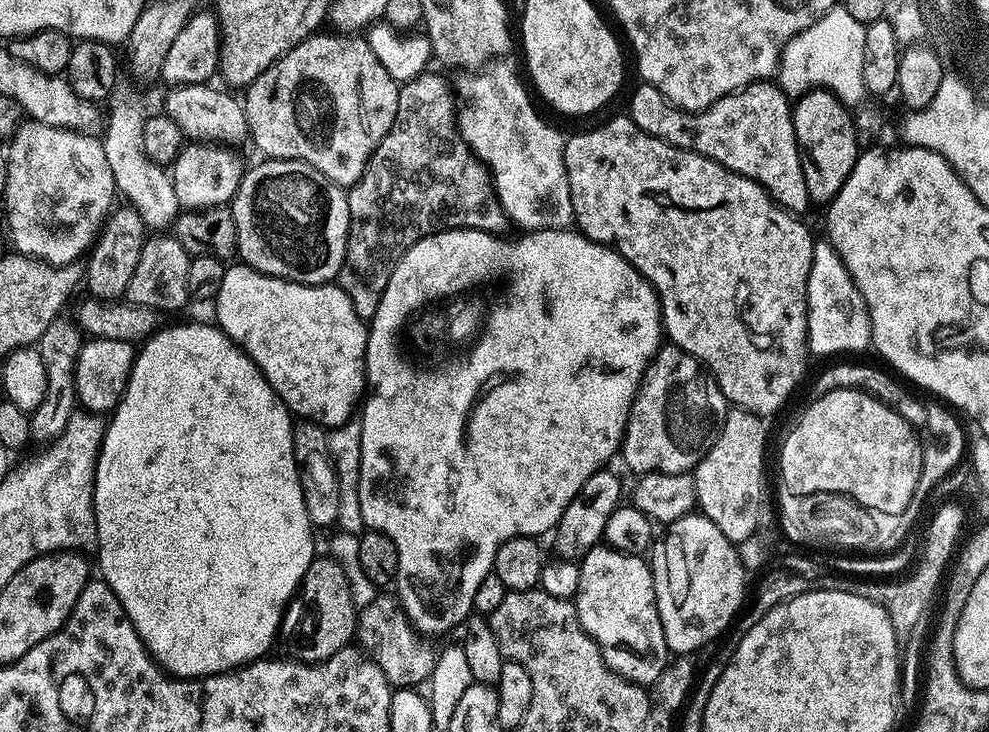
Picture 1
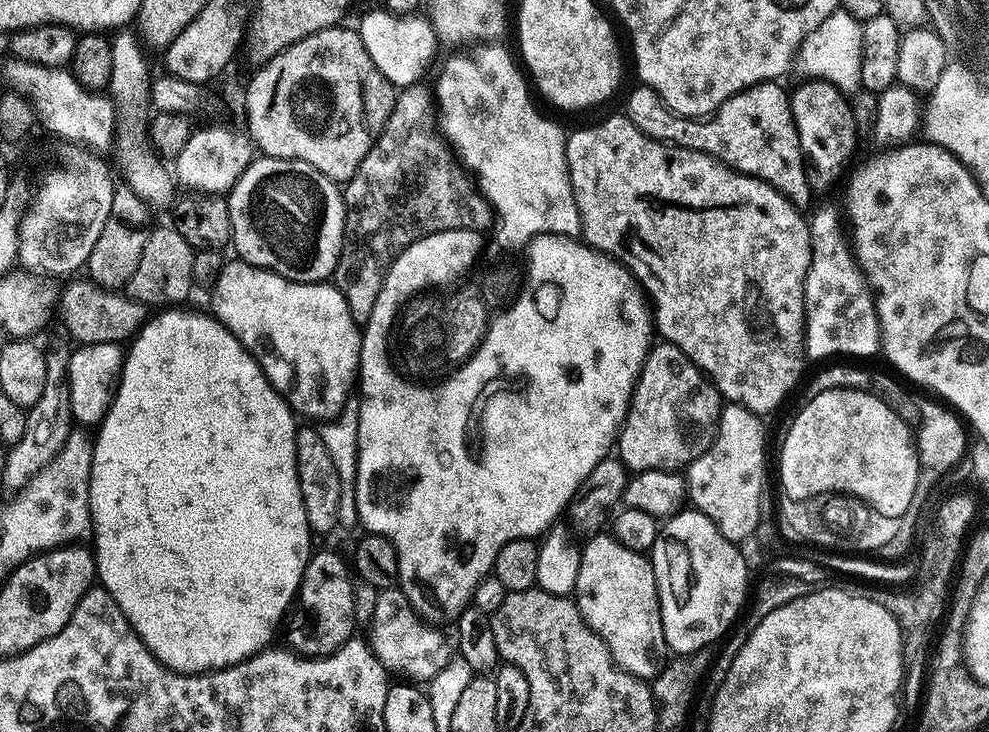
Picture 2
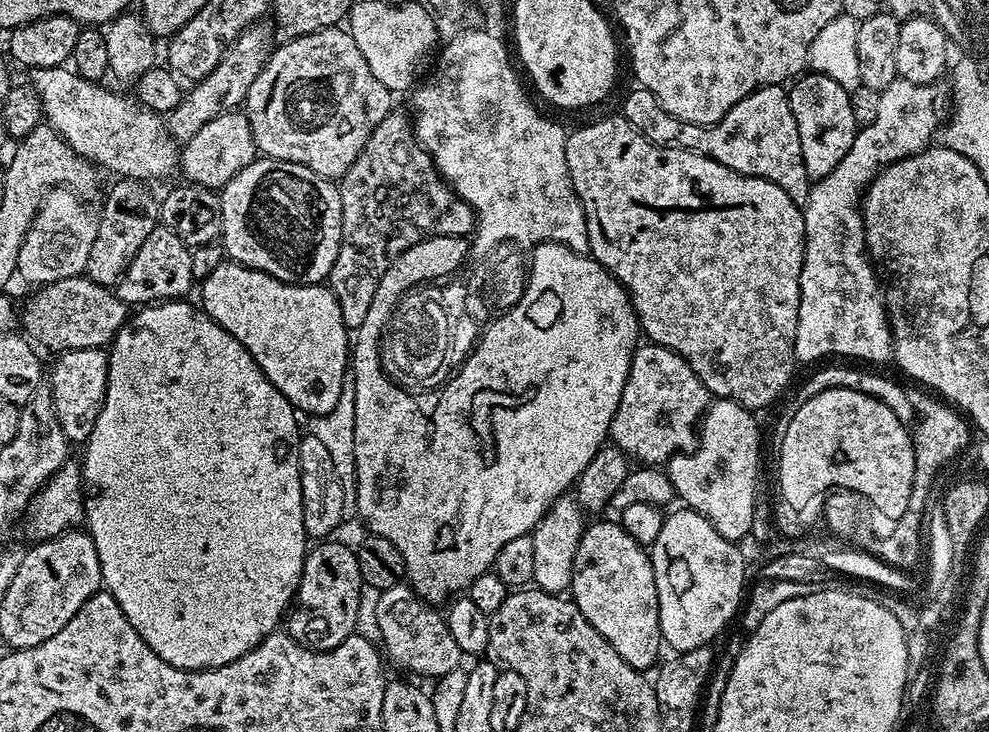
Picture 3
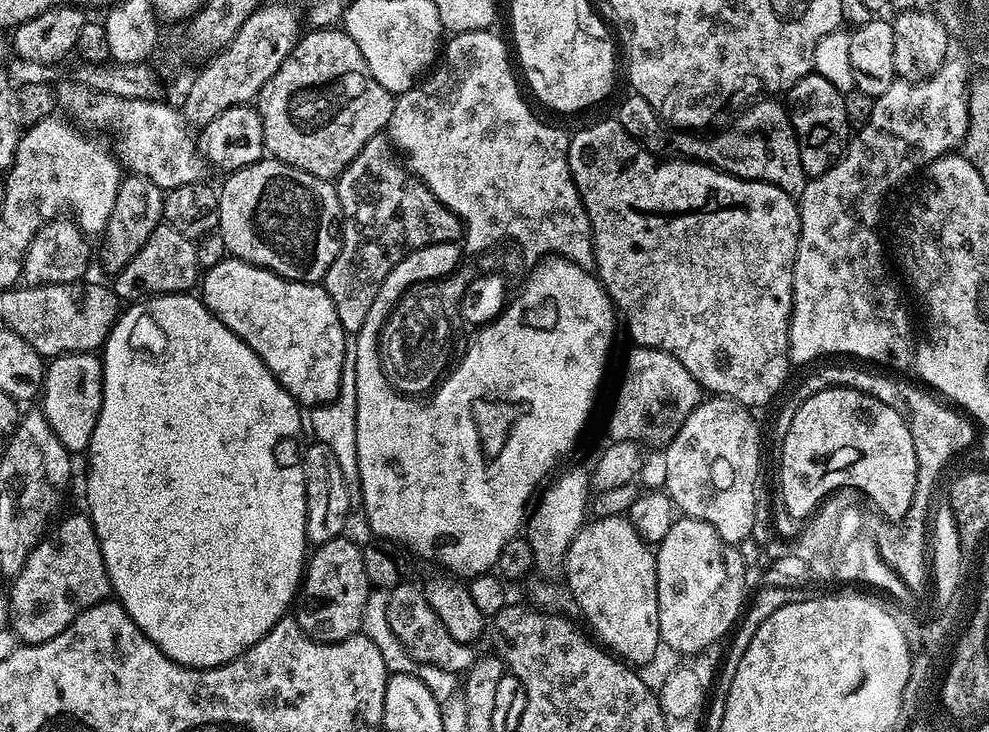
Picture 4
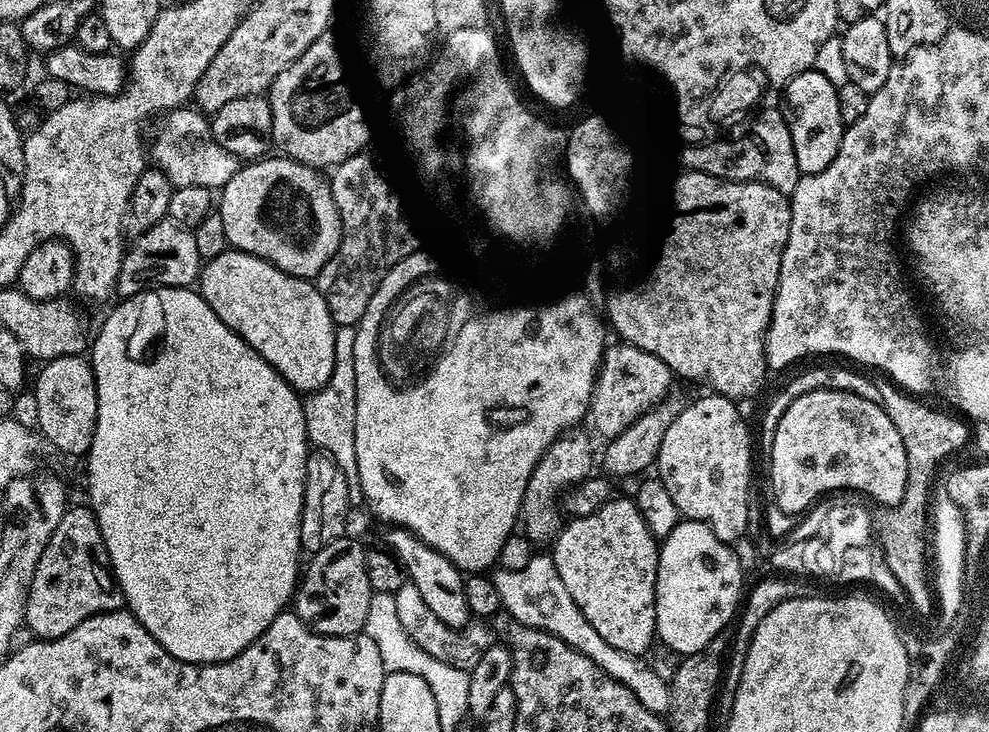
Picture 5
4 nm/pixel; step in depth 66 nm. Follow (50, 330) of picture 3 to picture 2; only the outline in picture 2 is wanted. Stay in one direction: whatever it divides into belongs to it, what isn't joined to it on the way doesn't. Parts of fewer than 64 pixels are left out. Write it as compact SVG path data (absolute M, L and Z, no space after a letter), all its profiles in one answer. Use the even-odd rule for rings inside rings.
M81 278L61 291L58 312L62 314L67 330L80 344L124 344L131 341L147 323L150 310L147 305L131 300L121 293L97 287Z

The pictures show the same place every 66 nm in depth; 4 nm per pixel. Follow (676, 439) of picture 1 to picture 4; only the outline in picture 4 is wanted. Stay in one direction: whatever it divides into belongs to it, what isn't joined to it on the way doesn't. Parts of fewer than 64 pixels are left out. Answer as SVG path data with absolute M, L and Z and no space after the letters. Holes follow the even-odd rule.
M657 348L631 349L628 361L624 364L624 377L620 380L620 389L616 392L616 401L612 404L612 413L608 416L608 432L612 440L644 439L653 432L656 436L671 438L684 425L684 419L701 402L700 383L670 354Z

